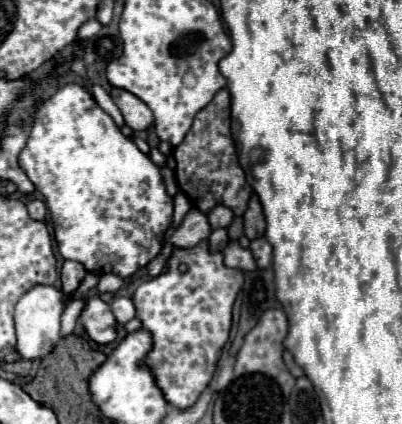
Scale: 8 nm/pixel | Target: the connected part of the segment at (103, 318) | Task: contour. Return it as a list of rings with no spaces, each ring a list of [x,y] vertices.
[[[91,296],[85,302],[85,308],[81,312],[81,322],[85,326],[85,332],[97,342],[97,344],[109,344],[117,336],[117,322],[107,302],[103,302],[99,296]]]

